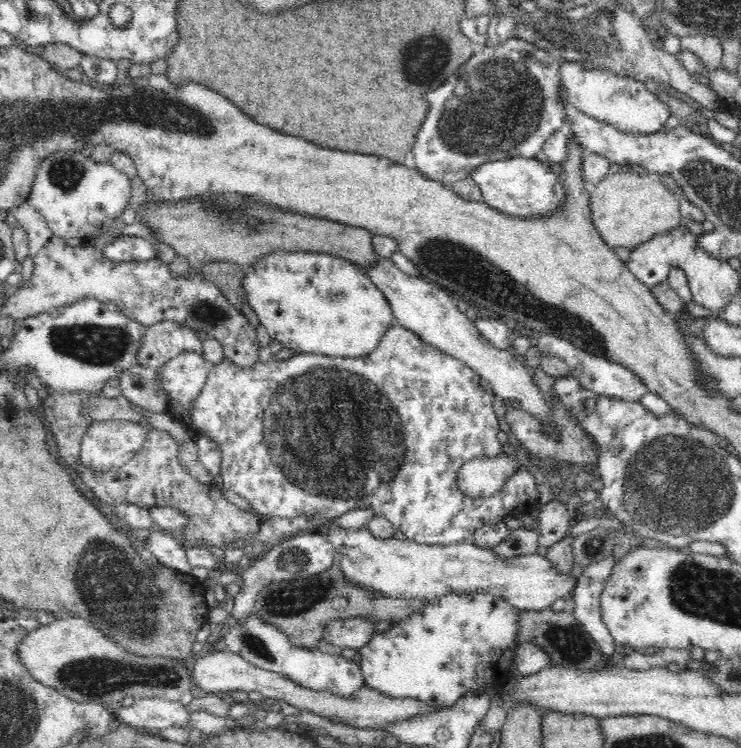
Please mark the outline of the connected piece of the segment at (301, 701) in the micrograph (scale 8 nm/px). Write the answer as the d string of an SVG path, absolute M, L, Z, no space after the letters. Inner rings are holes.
M215 650L209 652L207 656L199 659L192 659L189 662L194 686L202 688L209 694L218 694L224 692L232 692L233 690L244 690L244 692L252 692L252 690L260 692L264 696L265 701L279 702L292 711L309 710L318 716L328 718L329 720L339 720L346 726L354 728L382 728L382 726L390 726L394 722L402 722L414 716L422 716L422 714L432 714L433 711L439 711L430 703L424 703L420 699L395 699L388 695L382 695L381 691L370 688L366 683L350 698L344 697L338 693L332 693L327 690L314 691L282 676L276 672L257 668L244 660L241 656L234 654L232 651Z

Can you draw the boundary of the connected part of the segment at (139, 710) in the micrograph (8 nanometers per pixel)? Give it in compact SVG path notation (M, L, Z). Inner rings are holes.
M140 698L130 706L115 708L116 723L142 730L164 730L170 726L188 728L190 714L180 701L163 698Z

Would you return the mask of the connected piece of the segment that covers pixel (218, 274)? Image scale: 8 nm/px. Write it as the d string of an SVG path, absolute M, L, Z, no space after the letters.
M212 261L203 266L203 276L212 281L227 297L228 302L235 306L248 319L248 322L257 327L258 317L254 309L247 303L243 289L243 265L228 261Z

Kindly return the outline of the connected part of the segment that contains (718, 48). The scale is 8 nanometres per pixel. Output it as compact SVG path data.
M686 36L680 39L681 50L688 50L700 59L701 64L710 72L720 68L723 58L722 42L717 36Z

